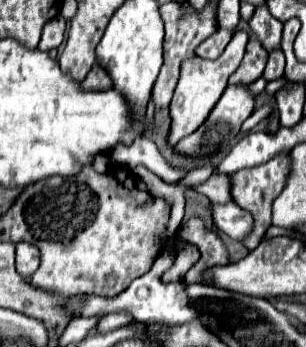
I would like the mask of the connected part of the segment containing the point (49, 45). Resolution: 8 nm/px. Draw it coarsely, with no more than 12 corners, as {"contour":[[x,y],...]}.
{"contour":[[52,18],[42,30],[38,50],[58,48],[64,40],[66,20]]}

